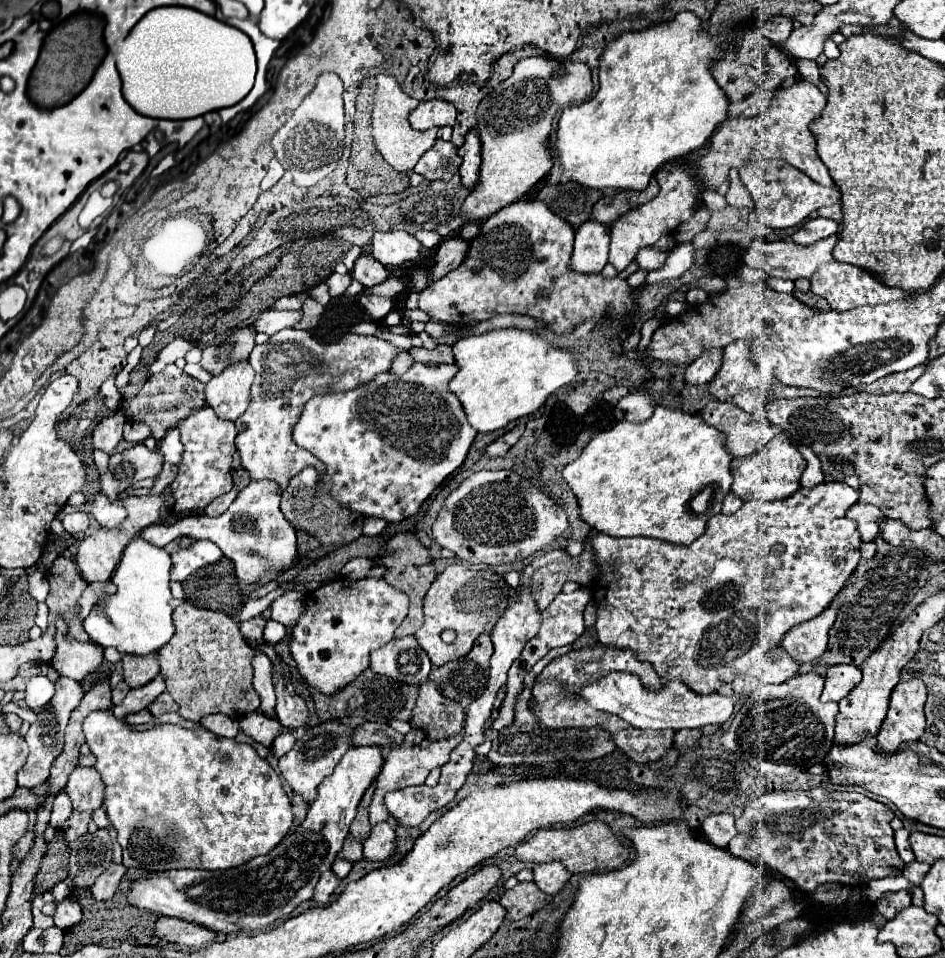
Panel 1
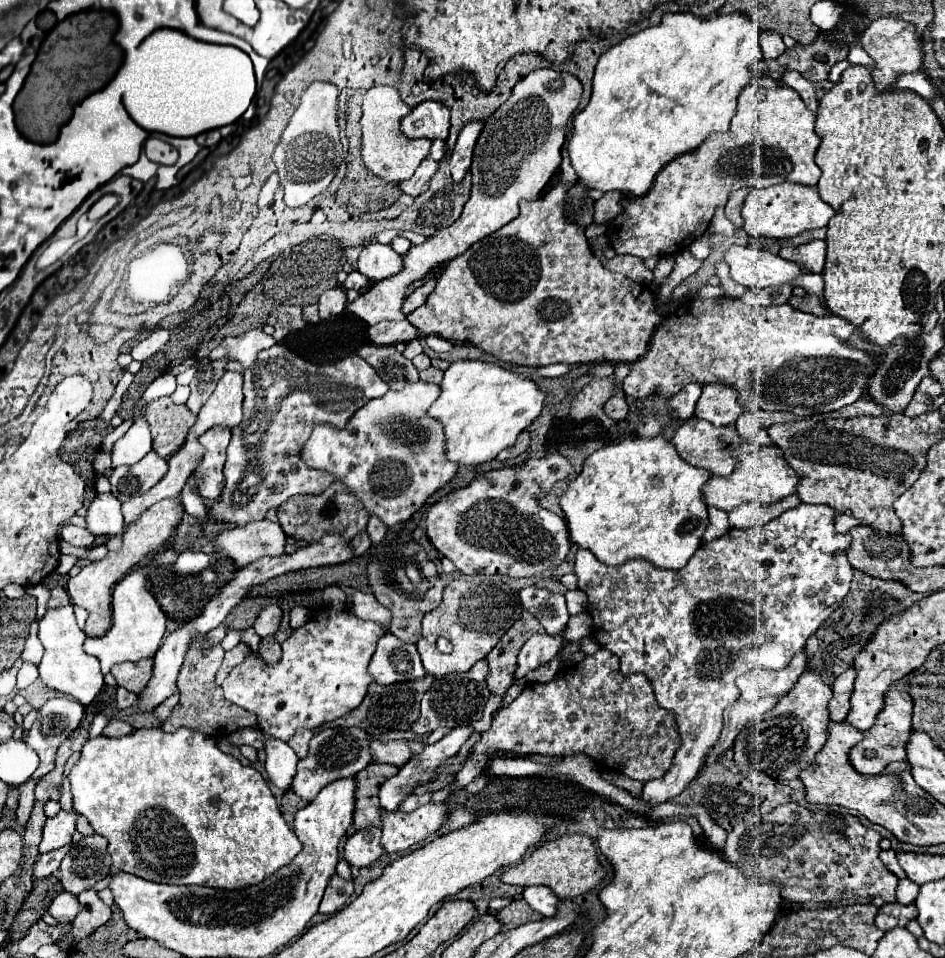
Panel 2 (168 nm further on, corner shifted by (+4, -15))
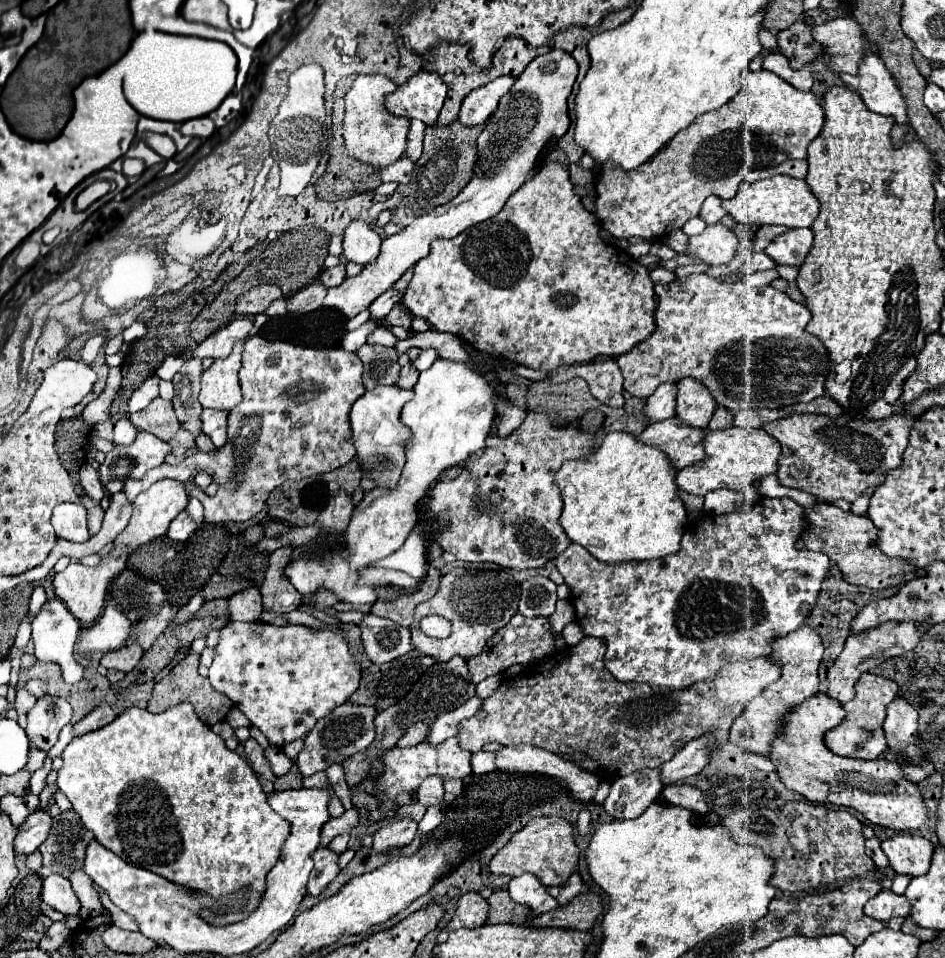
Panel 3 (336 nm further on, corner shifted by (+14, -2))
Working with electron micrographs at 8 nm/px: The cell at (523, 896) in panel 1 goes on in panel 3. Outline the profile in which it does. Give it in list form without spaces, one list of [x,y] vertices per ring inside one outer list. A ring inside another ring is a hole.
[[[498,889],[490,895],[488,899],[488,905],[490,905],[490,913],[488,913],[488,919],[486,923],[516,923],[516,925],[522,925],[528,917],[528,907],[516,903],[510,899],[508,891],[506,889]]]

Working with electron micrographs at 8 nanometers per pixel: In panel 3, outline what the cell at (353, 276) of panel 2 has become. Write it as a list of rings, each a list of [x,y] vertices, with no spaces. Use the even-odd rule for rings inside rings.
[[[344,263],[336,265],[336,267],[330,267],[330,269],[324,269],[322,275],[318,277],[318,281],[322,281],[326,287],[336,287],[342,283],[342,279],[346,277],[346,267]]]

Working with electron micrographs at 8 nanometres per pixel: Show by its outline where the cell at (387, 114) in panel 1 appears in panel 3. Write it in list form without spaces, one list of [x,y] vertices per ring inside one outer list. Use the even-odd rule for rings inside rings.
[[[358,75],[344,97],[346,115],[344,115],[344,139],[348,155],[354,159],[374,165],[378,169],[396,163],[406,151],[408,145],[408,127],[410,119],[396,117],[386,111],[386,95],[394,93],[396,85],[384,75]]]

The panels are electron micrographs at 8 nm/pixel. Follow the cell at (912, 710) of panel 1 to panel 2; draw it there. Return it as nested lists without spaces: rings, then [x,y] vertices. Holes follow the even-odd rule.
[[[890,688],[884,696],[884,708],[878,712],[874,726],[868,728],[864,732],[864,740],[850,750],[850,754],[848,754],[850,764],[860,774],[878,774],[890,762],[904,760],[906,748],[902,748],[902,744],[906,744],[906,732],[910,728],[912,728],[912,698],[908,692],[900,692],[900,690]]]

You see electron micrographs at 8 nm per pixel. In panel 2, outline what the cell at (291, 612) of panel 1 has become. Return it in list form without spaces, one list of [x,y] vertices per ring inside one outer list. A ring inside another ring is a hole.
[[[270,604],[256,614],[254,630],[260,638],[264,638],[268,634],[276,634],[280,628],[280,620],[282,620],[282,610],[276,604]]]

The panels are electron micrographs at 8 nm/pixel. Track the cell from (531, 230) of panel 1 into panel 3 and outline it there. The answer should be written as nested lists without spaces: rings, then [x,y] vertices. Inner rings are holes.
[[[558,161],[546,163],[532,179],[528,179],[520,189],[516,189],[498,215],[462,231],[454,239],[436,239],[432,243],[430,255],[420,259],[420,263],[416,263],[414,277],[404,293],[402,303],[406,305],[412,317],[426,319],[436,331],[458,335],[460,339],[468,341],[478,351],[486,351],[494,357],[510,359],[514,363],[520,363],[532,369],[542,369],[542,371],[552,371],[560,365],[584,365],[598,357],[620,357],[622,353],[628,353],[634,345],[644,341],[654,331],[654,307],[656,307],[654,283],[648,277],[648,269],[640,265],[634,257],[630,257],[624,249],[618,251],[616,245],[608,245],[600,241],[596,215],[592,215],[580,205],[580,197],[574,193],[574,185],[570,183],[566,165]]]

